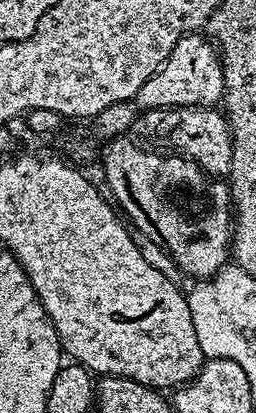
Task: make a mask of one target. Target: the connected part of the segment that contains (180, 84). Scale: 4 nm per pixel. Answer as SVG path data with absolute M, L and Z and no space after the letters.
M188 33L173 45L173 53L159 67L159 72L141 89L137 89L133 100L140 109L161 107L210 107L214 108L222 100L225 77L223 62L219 60L216 44L206 34Z

